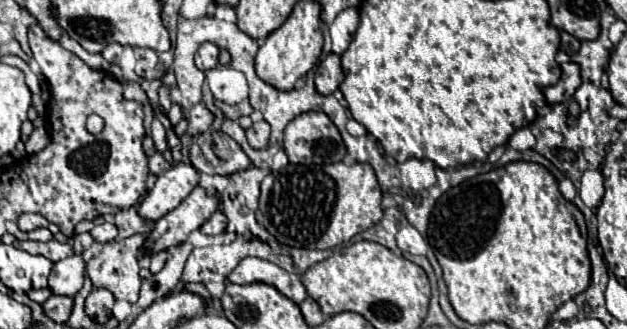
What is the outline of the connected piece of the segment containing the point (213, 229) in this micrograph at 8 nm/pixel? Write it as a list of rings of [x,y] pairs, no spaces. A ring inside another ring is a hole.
[[[216,210],[216,212],[200,226],[200,232],[202,232],[202,234],[208,234],[208,236],[218,236],[218,234],[224,232],[224,228],[226,228],[226,216],[224,216],[220,210]]]

